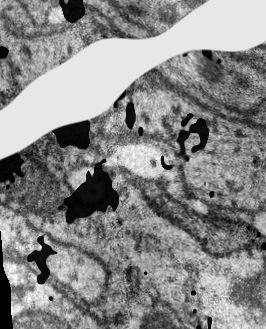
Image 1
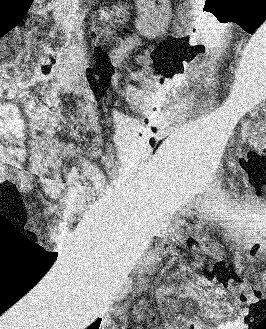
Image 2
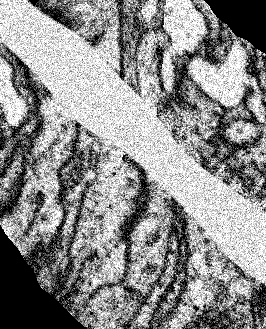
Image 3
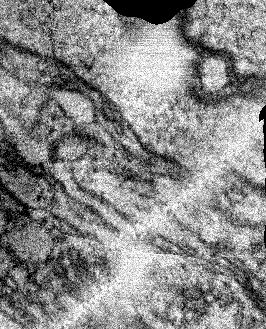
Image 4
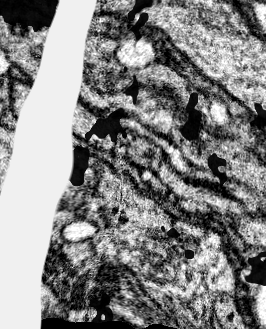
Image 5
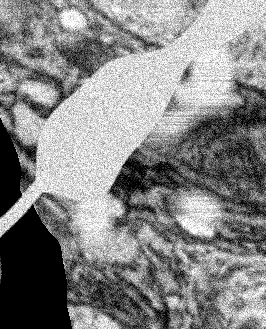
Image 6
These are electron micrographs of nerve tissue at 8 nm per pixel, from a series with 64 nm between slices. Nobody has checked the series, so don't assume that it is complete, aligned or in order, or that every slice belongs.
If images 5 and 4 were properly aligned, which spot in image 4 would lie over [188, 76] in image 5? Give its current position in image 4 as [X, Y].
[127, 143]

